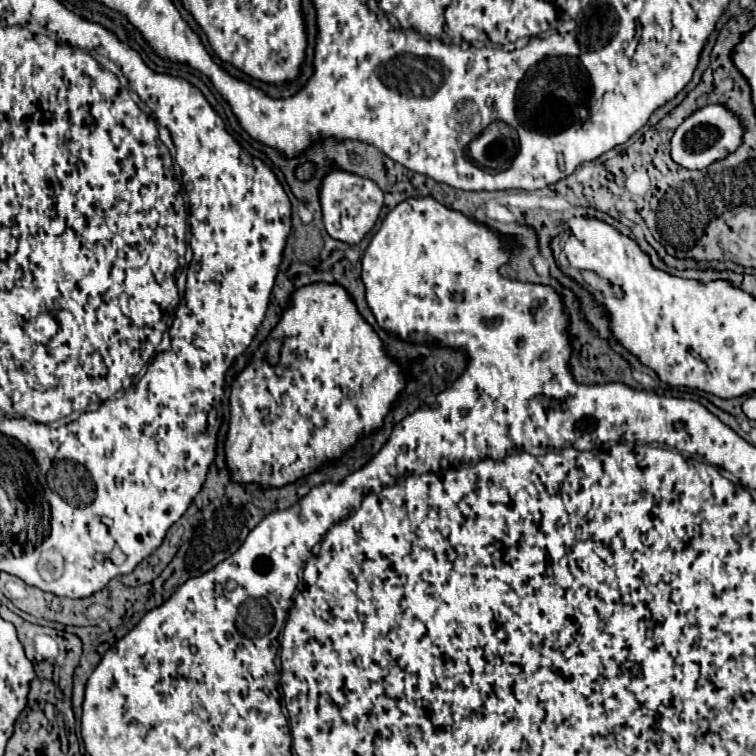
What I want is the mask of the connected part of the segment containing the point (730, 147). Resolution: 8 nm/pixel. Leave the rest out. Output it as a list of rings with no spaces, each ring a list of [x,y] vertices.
[[[721,103],[707,105],[703,109],[697,109],[677,127],[671,139],[671,157],[685,169],[705,169],[707,165],[737,151],[737,147],[741,147],[743,143],[743,131],[745,131],[743,121],[735,111],[723,107]]]

